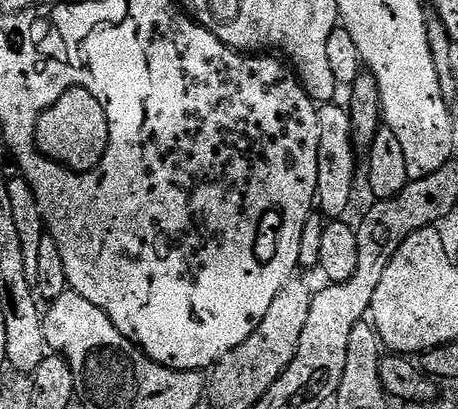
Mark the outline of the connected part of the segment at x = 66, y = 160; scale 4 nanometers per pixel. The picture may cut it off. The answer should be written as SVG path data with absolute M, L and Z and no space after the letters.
M74 86L61 100L39 115L35 129L35 147L51 162L74 170L76 174L89 174L101 164L109 148L109 120L101 100L80 86Z

